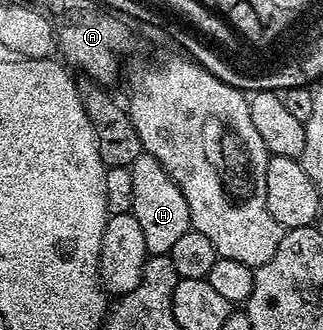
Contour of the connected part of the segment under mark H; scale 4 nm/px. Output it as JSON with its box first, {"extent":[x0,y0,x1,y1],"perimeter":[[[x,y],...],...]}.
{"extent":[131,153,191,255],"perimeter":[[[142,153],[133,162],[131,177],[135,188],[131,213],[143,229],[143,241],[147,241],[149,255],[168,255],[171,249],[175,249],[183,233],[191,230],[187,201],[179,185],[175,185],[173,178],[163,169],[163,165],[159,165],[159,161],[155,161],[155,157]]]}

